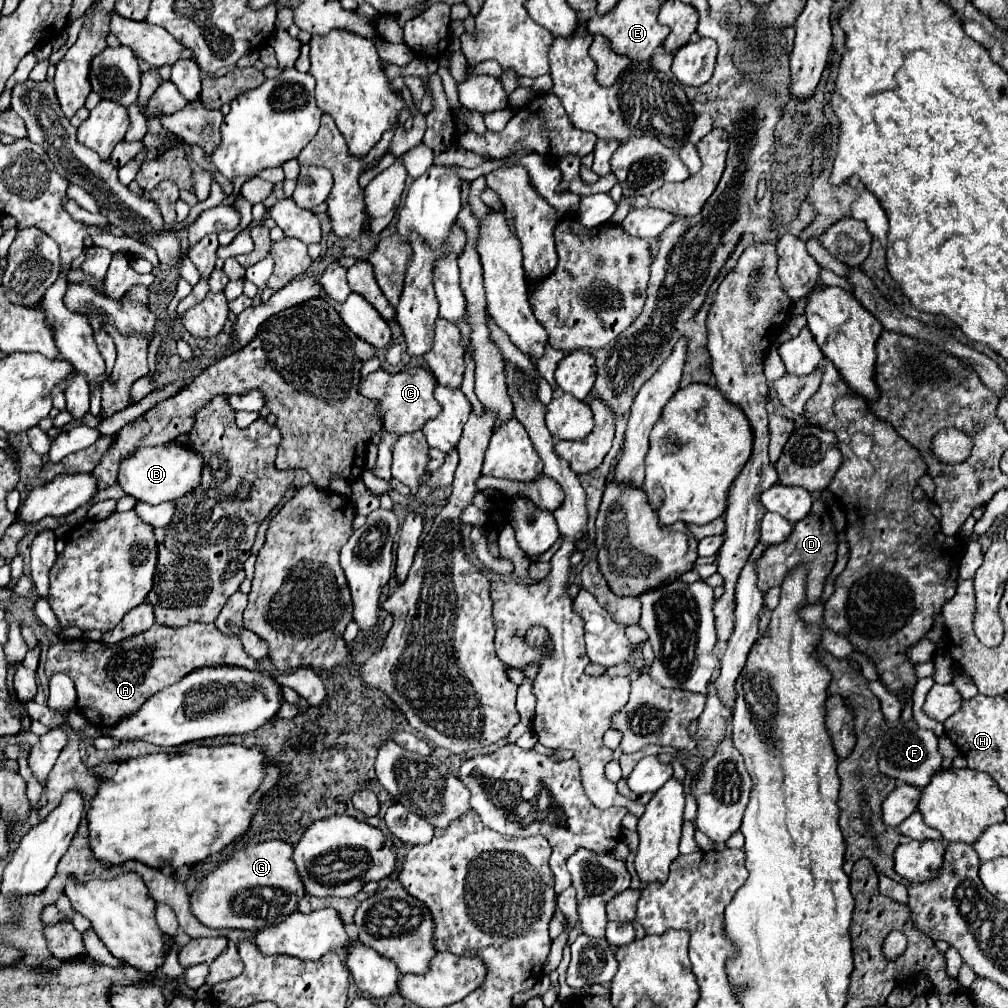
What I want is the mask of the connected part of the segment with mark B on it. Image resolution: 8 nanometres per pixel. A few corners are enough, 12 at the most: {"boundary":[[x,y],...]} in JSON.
{"boundary":[[182,442],[148,446],[118,484],[148,504],[200,486],[202,454]]}

